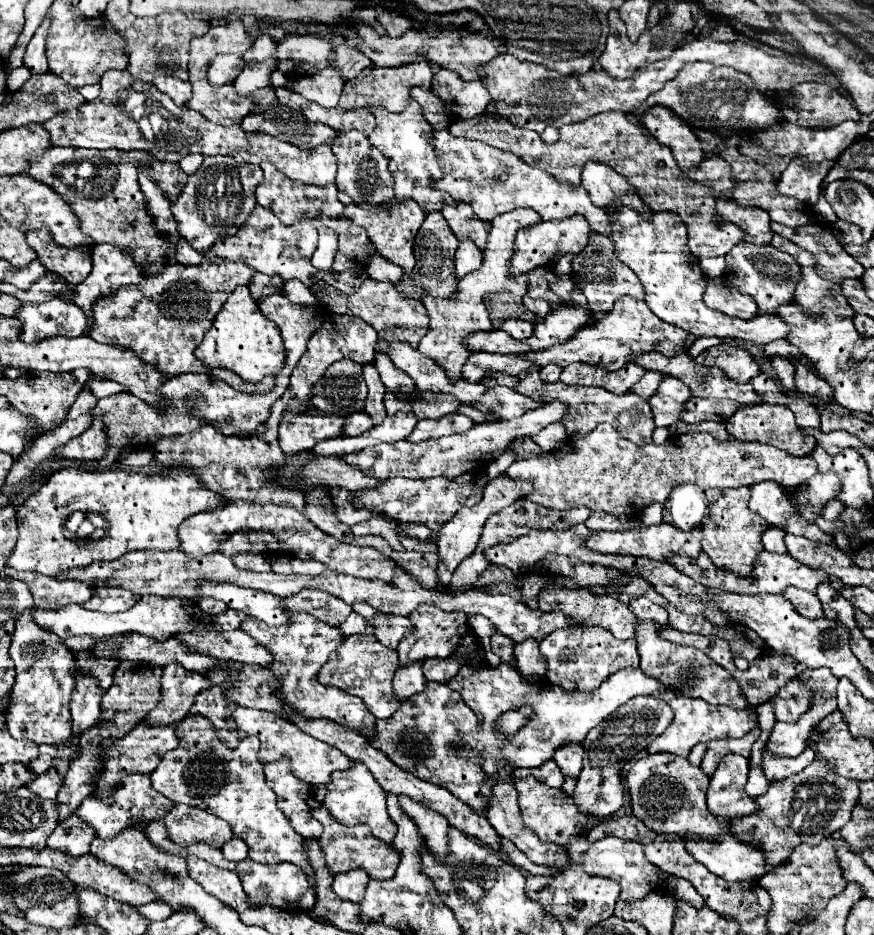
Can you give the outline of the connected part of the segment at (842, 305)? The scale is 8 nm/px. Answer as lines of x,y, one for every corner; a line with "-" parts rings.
801,268
801,280
795,290
795,302
809,316
817,314
821,308
831,308
835,314
847,318
855,314
841,292
841,284
821,278
815,268

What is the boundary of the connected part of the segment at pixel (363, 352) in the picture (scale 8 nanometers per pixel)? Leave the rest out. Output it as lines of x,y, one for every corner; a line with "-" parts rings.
329,314
329,318
323,322
323,326
311,336
311,340
307,344
307,352
301,356
301,360
297,362
297,368
291,374
289,390
291,390
293,398
297,402
303,402
303,404
309,402
309,396
313,394
313,384
317,380
321,380
325,370
333,362
339,362
343,358
349,358
349,360
359,362
359,364
373,362
373,356
375,356
375,336
377,336
377,332
369,324
361,322
355,316

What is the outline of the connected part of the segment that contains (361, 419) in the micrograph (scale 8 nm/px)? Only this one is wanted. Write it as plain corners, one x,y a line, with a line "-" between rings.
353,412
345,420
343,436
359,436
365,430
371,430
371,428
373,428
373,420
369,420
367,412

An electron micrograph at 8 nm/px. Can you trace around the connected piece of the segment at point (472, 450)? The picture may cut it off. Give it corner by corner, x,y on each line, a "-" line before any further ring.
549,402
543,404
537,410
525,412
525,416
517,420
499,420
499,422
485,422
485,424
475,424
469,432
463,434
453,434
453,436
443,436
437,440
423,440
423,442
409,442
409,440
399,440
393,444
379,444
373,448
365,448
359,454
349,454
343,456
343,460
351,466
359,466
361,472
367,476
387,480
395,476
411,478
411,480
427,480
427,478
457,478
467,472
471,472
481,460
497,458
511,440
519,436
535,436
539,430
543,430
551,422
559,422
567,410
567,404
561,402

